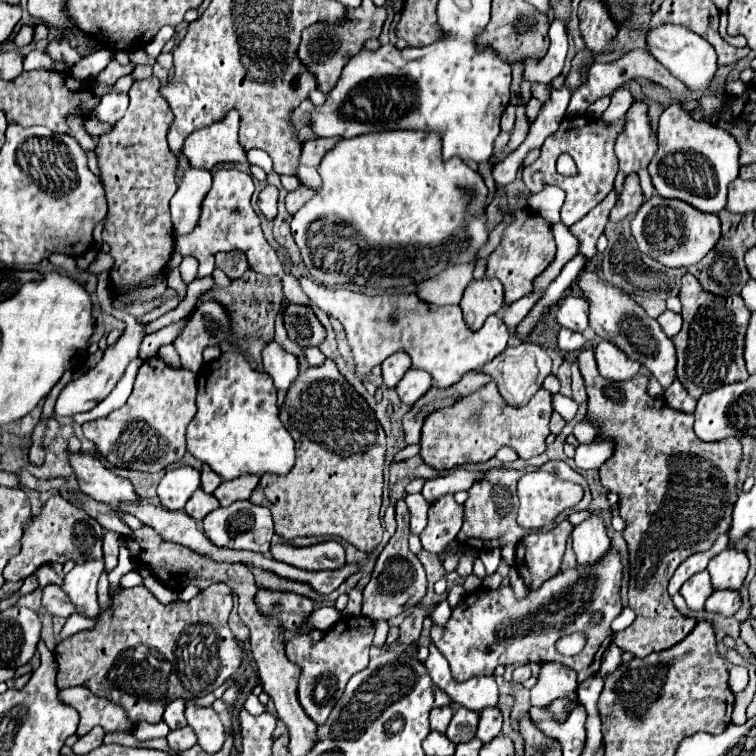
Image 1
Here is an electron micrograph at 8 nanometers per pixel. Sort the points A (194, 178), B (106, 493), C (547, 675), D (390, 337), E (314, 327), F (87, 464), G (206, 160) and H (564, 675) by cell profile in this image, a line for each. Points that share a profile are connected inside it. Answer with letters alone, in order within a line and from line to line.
A
B F
C H
D
E
G

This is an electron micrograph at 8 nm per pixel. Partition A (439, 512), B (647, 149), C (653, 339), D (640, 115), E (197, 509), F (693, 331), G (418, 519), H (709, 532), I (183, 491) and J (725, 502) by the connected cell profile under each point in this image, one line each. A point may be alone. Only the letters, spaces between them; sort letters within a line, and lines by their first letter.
A
B D
C
E
F
G
H J
I

